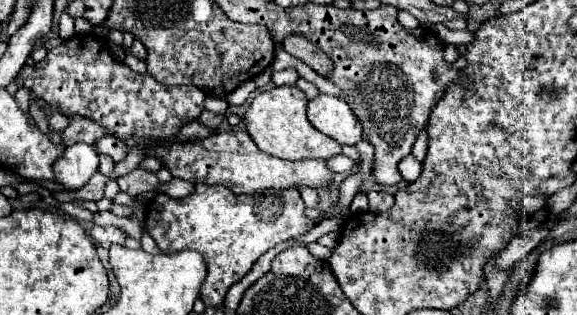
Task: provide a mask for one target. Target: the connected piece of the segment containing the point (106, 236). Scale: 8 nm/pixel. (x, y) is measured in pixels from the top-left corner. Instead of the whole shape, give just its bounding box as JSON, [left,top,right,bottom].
[91,225,127,245]

